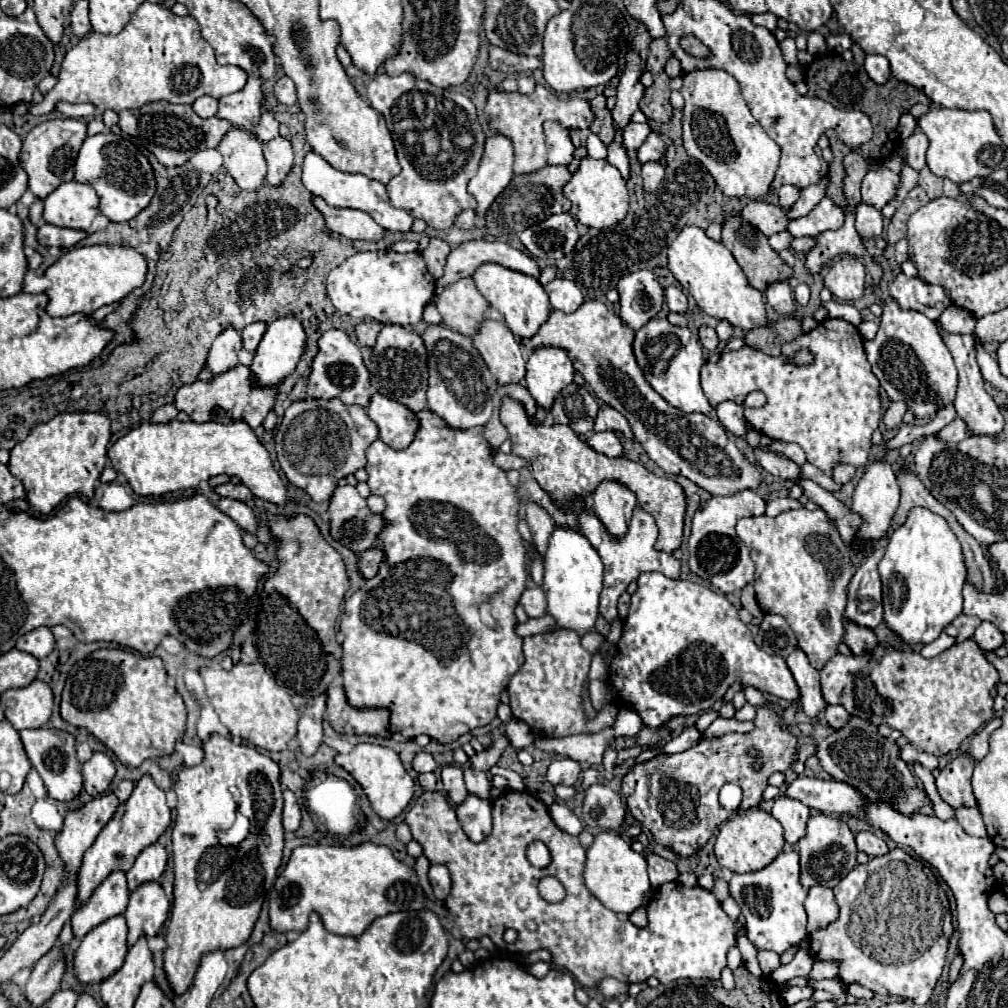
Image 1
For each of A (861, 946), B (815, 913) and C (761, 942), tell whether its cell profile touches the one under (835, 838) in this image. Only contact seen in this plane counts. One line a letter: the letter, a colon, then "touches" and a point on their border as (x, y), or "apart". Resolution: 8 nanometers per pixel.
A: touches (844, 877)
B: touches (820, 885)
C: touches (799, 872)

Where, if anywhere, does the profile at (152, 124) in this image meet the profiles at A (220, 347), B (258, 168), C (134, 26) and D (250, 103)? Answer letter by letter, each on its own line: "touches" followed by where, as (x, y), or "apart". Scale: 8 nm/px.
A: apart
B: touches (223, 135)
C: touches (156, 101)
D: touches (225, 119)

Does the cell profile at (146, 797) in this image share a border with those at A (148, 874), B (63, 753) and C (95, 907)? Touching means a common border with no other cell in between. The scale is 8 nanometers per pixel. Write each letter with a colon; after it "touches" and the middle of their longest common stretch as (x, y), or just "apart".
A: touches (138, 855)
B: apart
C: touches (102, 881)

